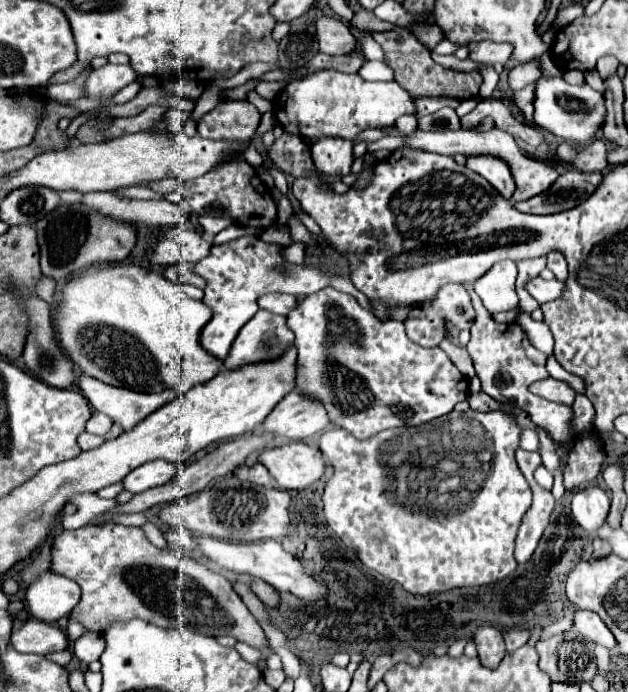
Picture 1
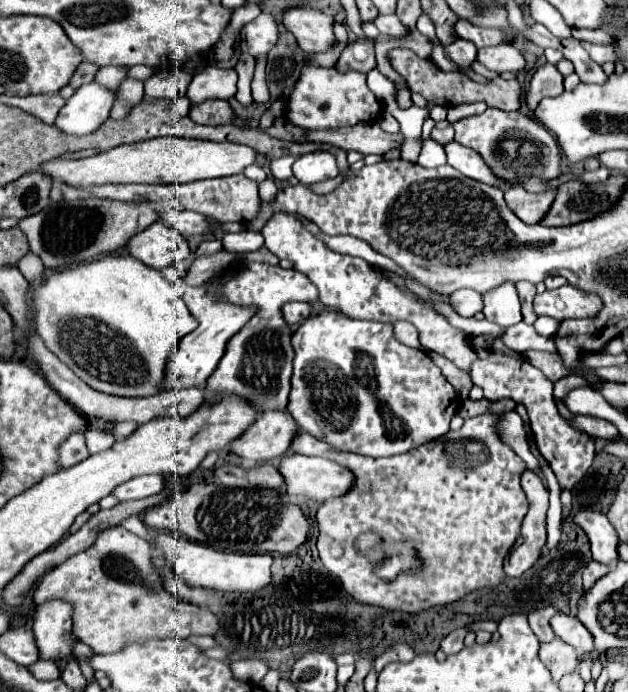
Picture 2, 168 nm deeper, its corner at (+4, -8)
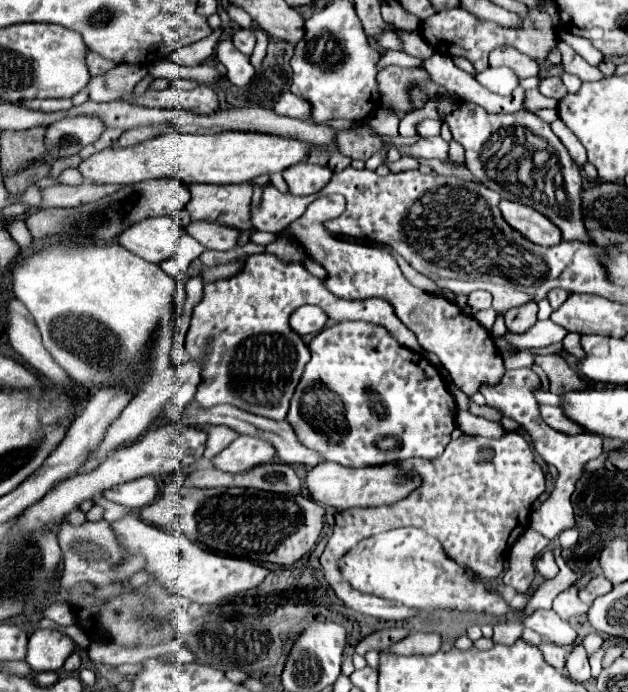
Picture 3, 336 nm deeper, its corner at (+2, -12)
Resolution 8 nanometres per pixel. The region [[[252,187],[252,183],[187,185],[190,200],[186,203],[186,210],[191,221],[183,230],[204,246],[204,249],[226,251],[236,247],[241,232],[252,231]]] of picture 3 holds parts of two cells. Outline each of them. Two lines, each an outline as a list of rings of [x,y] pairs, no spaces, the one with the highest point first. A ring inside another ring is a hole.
[[[192,183],[187,185],[190,200],[186,203],[186,210],[191,221],[209,221],[235,228],[239,232],[252,231],[251,200],[252,183],[241,184],[207,184]]]
[[[190,221],[183,230],[204,246],[204,249],[221,251],[236,247],[237,239],[241,234],[235,228],[209,221]]]

